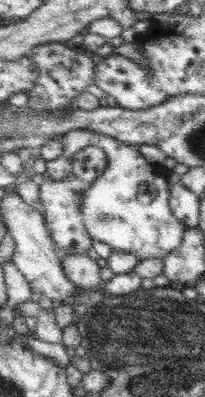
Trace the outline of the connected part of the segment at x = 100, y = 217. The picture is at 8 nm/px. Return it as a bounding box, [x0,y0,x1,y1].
[42,129,188,260]

